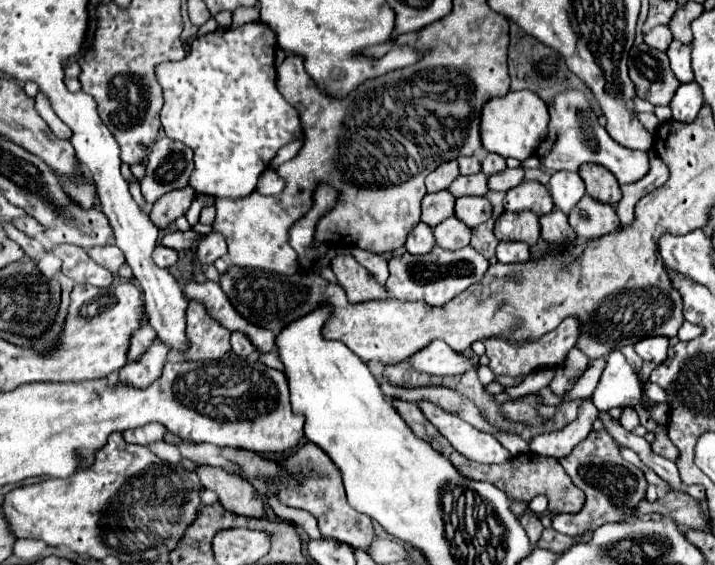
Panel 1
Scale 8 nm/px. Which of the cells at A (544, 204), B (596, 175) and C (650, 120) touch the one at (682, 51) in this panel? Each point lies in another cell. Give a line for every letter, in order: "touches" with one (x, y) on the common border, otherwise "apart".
A: apart
B: apart
C: apart

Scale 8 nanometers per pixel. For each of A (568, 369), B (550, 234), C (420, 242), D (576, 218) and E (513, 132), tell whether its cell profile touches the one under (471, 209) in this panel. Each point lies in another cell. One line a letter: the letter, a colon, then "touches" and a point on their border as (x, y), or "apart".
A: apart
B: apart
C: apart
D: apart
E: apart

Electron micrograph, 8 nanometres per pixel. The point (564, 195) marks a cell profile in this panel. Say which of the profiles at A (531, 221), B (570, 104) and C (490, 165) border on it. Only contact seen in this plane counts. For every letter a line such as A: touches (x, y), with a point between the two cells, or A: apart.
A: apart
B: touches (565, 170)
C: apart

